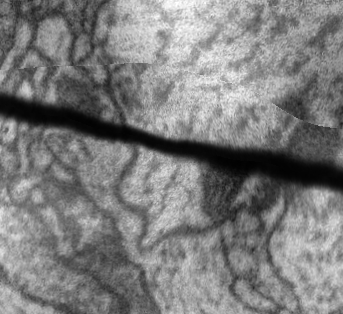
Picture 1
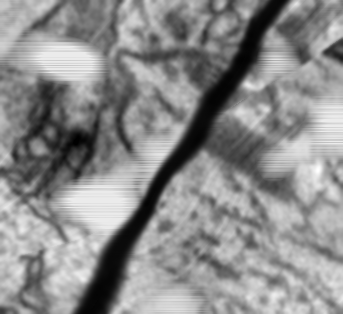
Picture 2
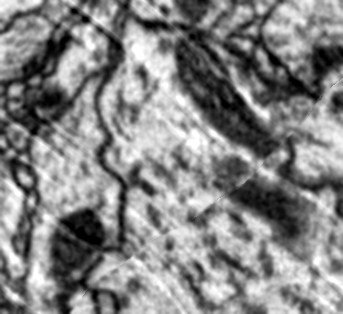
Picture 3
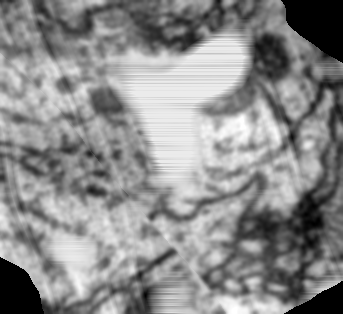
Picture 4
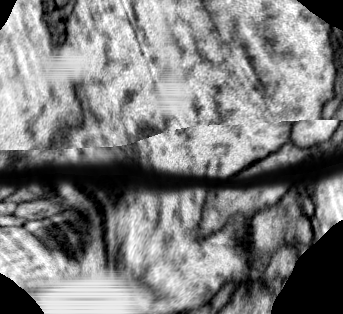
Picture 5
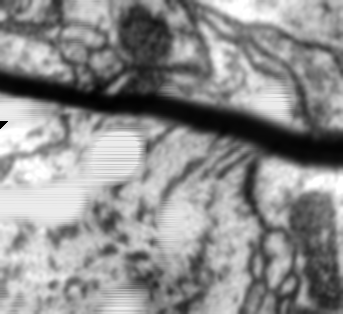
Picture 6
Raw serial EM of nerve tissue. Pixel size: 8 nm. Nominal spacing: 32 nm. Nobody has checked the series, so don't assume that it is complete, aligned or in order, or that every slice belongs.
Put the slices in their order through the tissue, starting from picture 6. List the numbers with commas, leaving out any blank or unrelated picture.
6, 5, 4, 3, 2, 1

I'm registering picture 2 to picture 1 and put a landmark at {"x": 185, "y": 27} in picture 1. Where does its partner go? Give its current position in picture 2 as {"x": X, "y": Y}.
{"x": 216, "y": 293}

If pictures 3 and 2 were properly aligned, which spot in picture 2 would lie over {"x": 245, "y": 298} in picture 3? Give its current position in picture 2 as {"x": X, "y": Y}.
{"x": 258, "y": 249}

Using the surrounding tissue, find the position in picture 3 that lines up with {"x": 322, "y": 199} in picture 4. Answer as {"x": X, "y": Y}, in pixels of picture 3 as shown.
{"x": 47, "y": 45}

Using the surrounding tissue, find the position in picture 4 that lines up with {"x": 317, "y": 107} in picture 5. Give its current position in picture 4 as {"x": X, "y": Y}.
{"x": 99, "y": 285}

